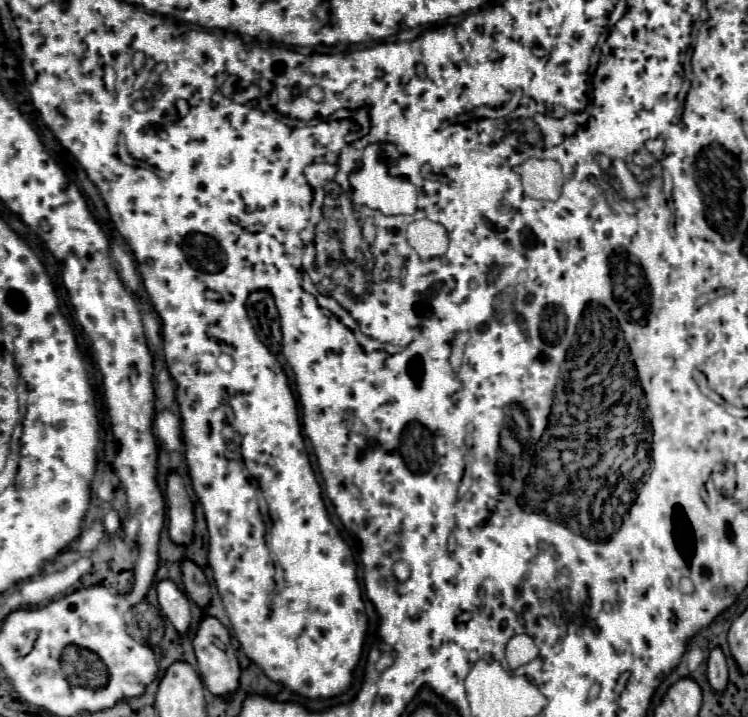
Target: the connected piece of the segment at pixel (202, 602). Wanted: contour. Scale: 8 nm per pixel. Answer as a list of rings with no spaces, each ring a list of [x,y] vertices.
[[[184,558],[182,560],[182,582],[184,582],[184,590],[186,594],[198,604],[198,606],[206,606],[210,602],[210,586],[208,586],[208,578],[204,574],[204,570]]]

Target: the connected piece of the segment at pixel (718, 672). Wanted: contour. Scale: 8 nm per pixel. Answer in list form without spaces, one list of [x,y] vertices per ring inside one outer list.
[[[714,648],[708,658],[708,682],[716,692],[722,692],[728,684],[728,668],[726,658],[720,648]]]

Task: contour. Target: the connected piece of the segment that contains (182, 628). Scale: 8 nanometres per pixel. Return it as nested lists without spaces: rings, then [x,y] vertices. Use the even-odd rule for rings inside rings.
[[[172,580],[158,582],[156,592],[158,592],[160,610],[176,626],[180,634],[186,634],[190,626],[190,602],[184,596],[184,592],[180,592],[180,588]]]

